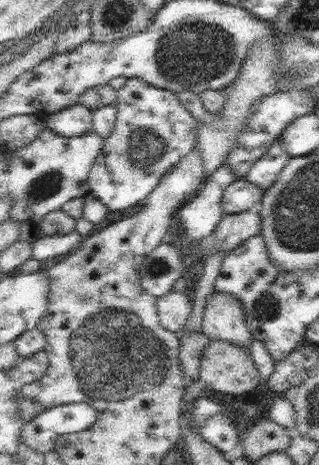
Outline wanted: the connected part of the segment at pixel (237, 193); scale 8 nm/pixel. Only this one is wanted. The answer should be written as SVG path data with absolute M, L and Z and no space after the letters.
M240 178L225 193L225 212L244 213L259 208L265 200L265 189L247 178Z

